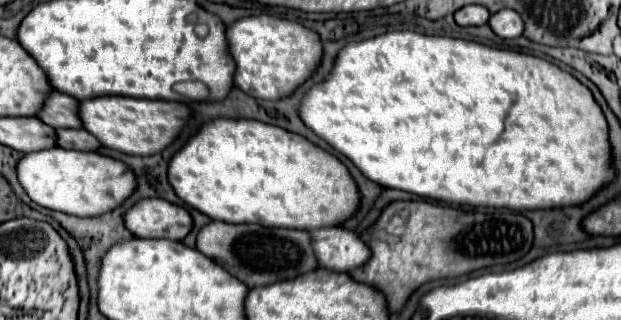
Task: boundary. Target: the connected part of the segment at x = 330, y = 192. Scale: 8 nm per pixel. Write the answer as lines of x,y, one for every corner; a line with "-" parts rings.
217,118
207,122
201,132
171,158
169,182
185,204
207,214
211,220
225,220
231,224
249,222
267,228
297,230
327,228
349,220
361,204
357,182
337,156
325,152
299,134
257,120

